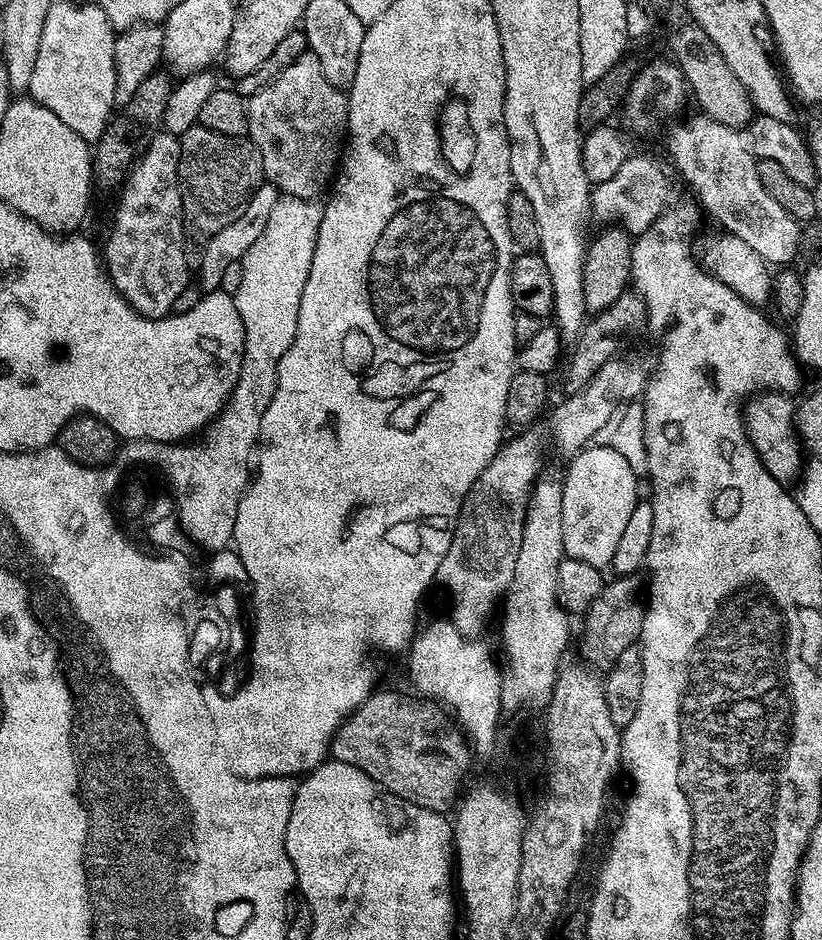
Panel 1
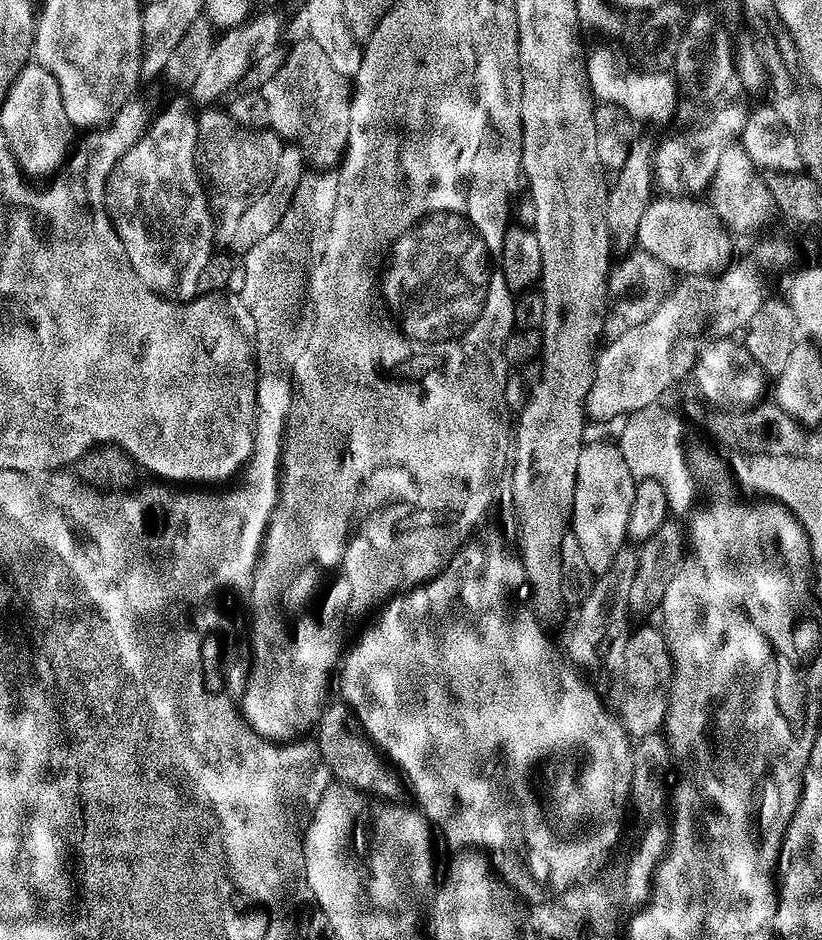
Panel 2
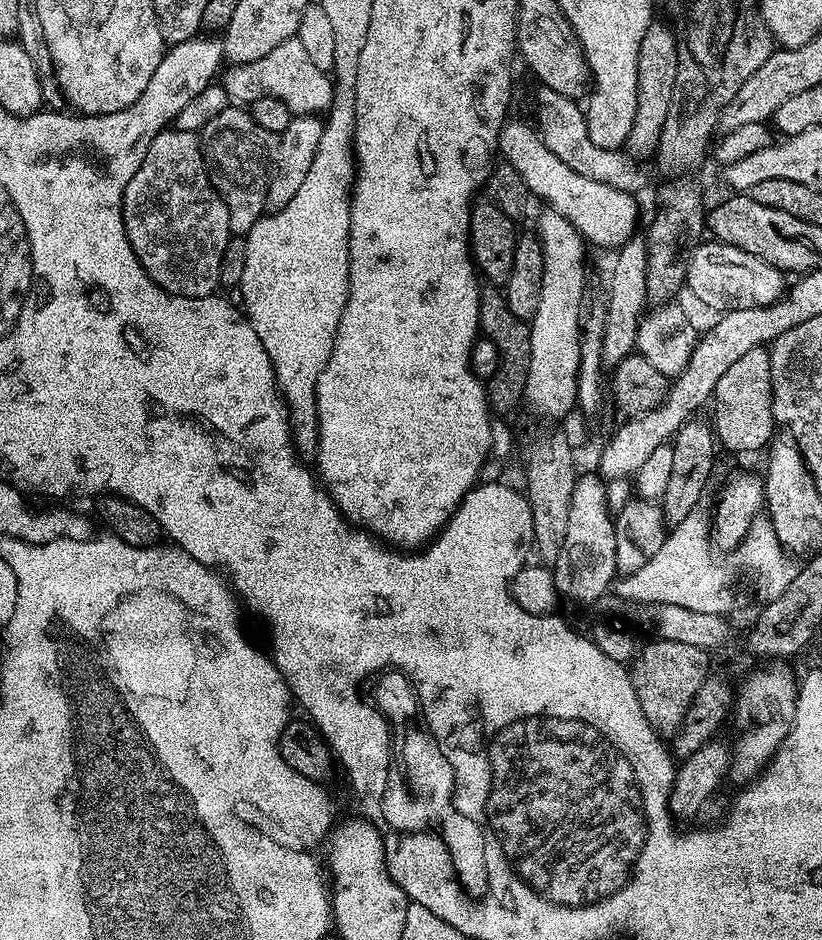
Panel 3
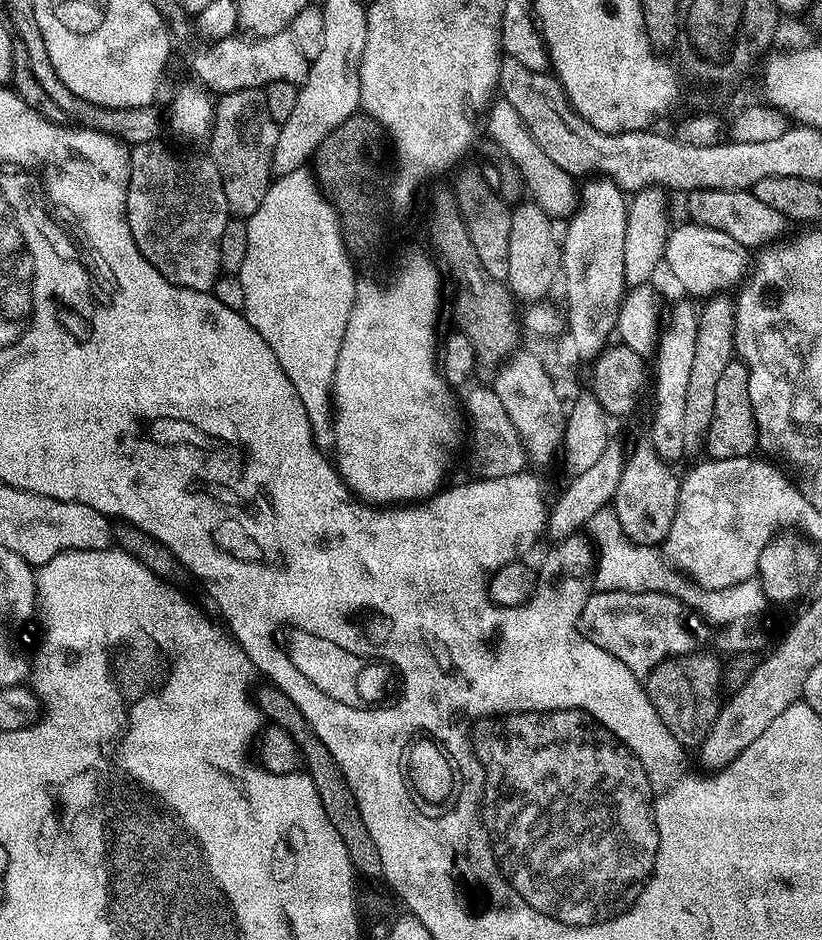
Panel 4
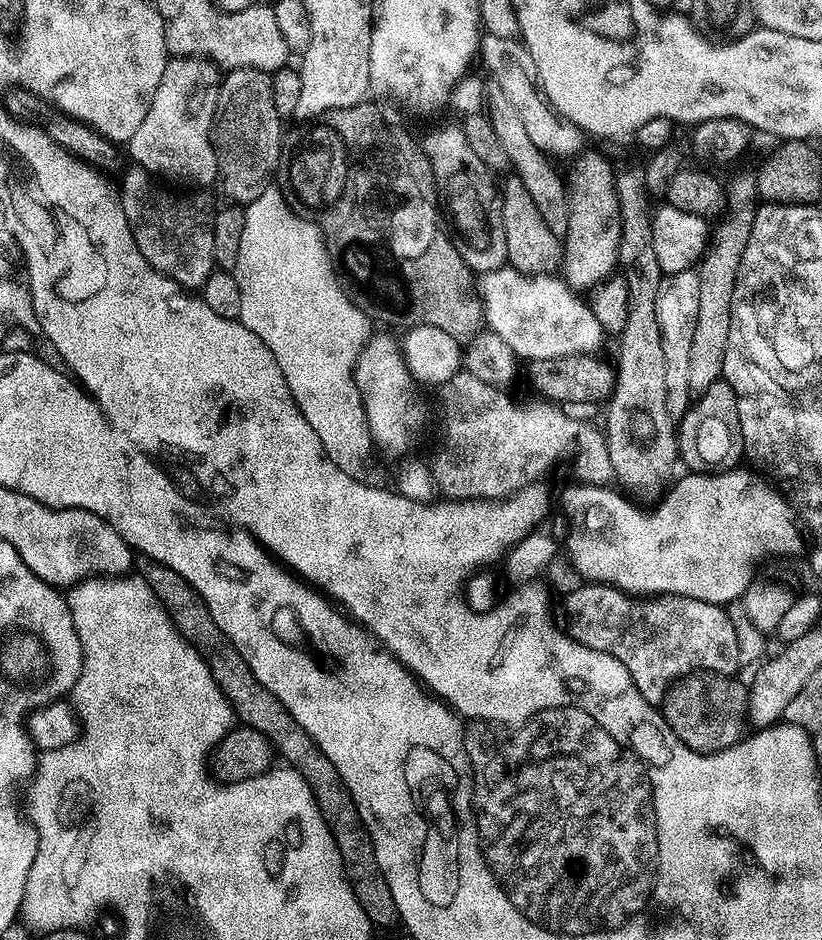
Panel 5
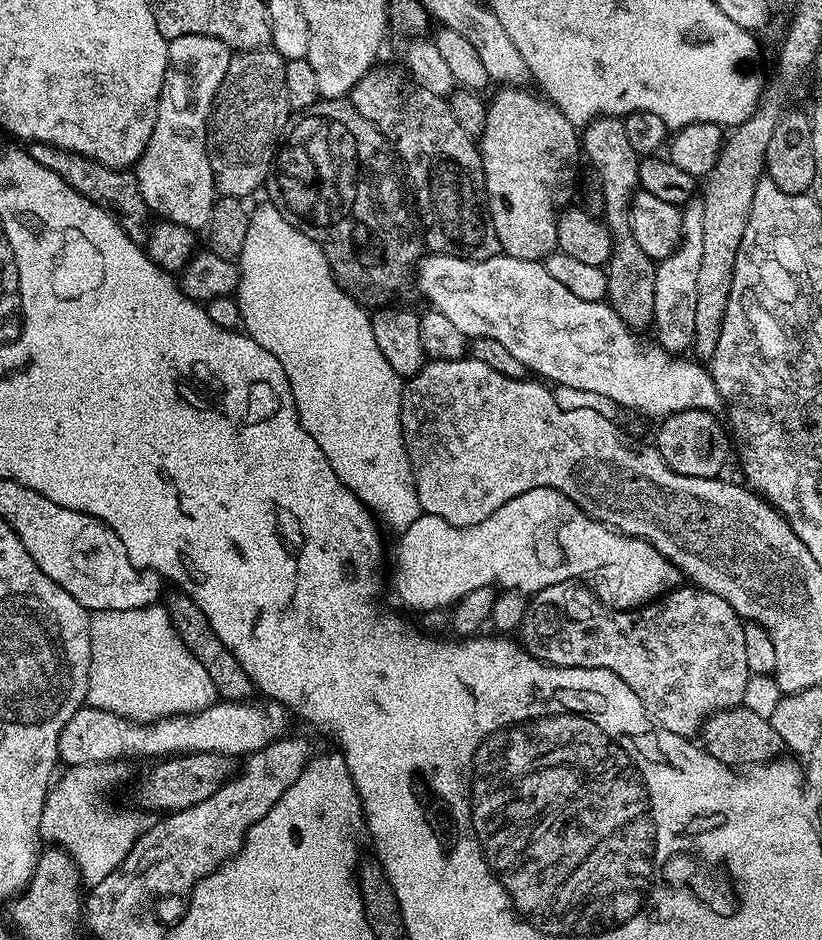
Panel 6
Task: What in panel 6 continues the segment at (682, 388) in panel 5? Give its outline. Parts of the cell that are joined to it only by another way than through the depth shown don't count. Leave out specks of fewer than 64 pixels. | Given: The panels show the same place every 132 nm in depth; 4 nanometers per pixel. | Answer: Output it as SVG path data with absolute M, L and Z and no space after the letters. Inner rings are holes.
M693 198L682 208L680 245L664 260L659 261L654 274L655 343L664 351L684 354L692 347L694 336L694 309L698 303L698 266L702 263L702 206Z

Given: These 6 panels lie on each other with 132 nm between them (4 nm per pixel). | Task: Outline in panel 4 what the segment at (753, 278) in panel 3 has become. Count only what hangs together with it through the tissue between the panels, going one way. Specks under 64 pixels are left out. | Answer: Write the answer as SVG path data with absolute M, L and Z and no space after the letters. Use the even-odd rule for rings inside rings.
M691 222L678 223L668 234L663 263L672 271L672 276L685 288L691 297L707 298L721 290L735 289L745 279L750 268L749 249L743 248L734 238L722 234L722 230L710 230Z

